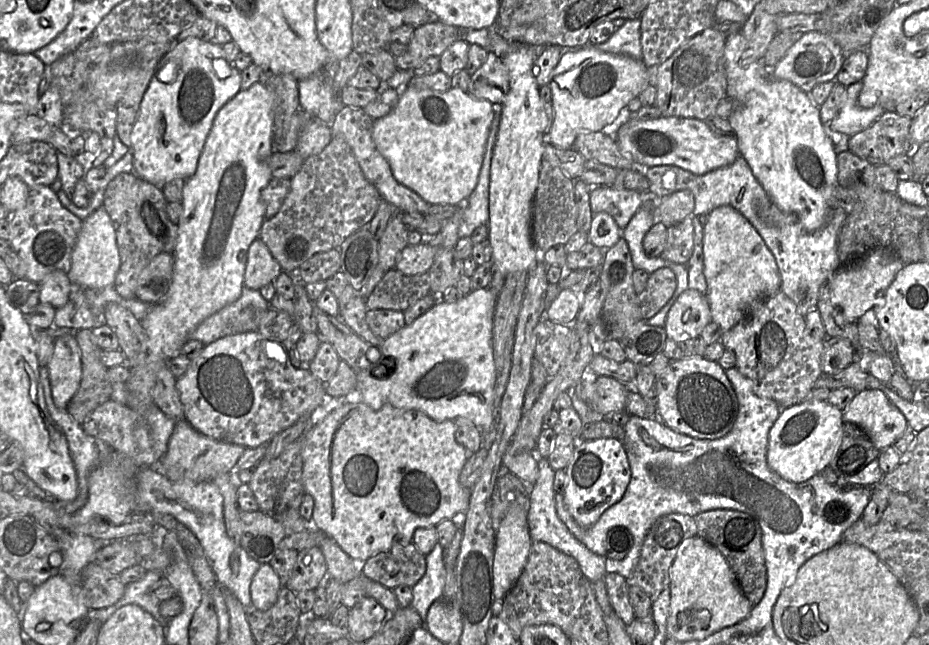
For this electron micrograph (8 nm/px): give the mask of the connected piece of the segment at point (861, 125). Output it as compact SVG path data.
M862 81L846 87L846 98L829 127L847 136L852 136L876 121L886 111L881 105L863 108L858 104L858 96L863 87Z

